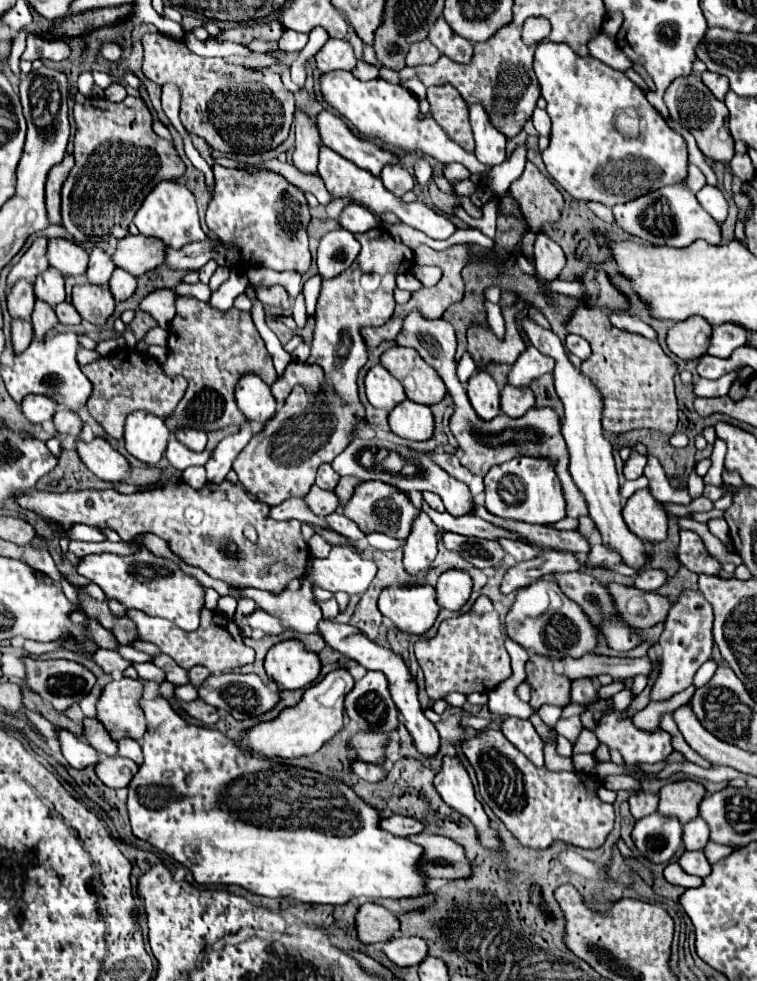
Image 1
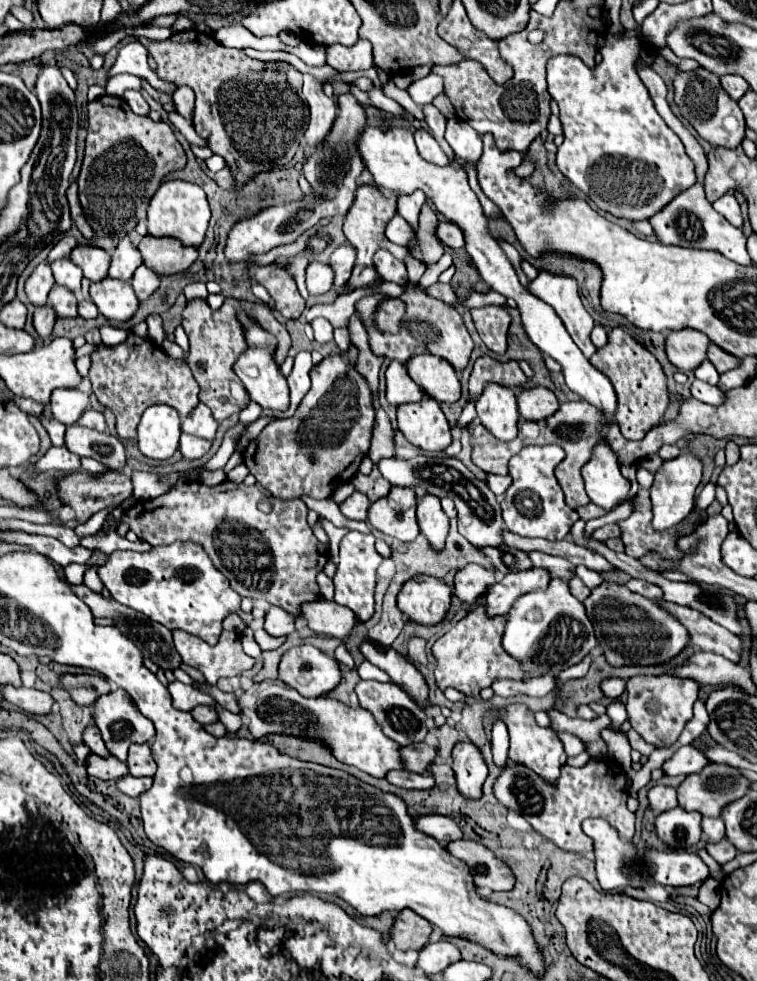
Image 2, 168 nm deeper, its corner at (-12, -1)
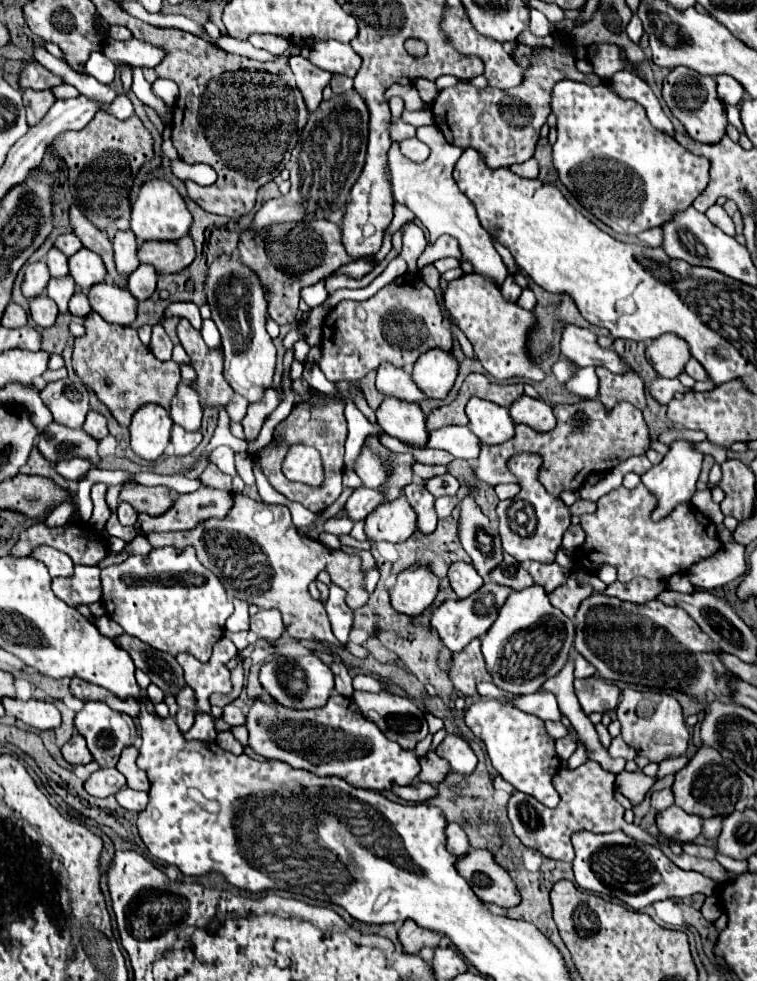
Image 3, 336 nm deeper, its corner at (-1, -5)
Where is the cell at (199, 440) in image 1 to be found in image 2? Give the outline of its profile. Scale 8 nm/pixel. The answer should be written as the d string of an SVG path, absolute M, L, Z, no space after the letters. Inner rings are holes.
M198 404L184 420L182 420L182 432L192 436L202 436L204 440L214 440L218 430L218 422L212 418L212 412L208 406Z

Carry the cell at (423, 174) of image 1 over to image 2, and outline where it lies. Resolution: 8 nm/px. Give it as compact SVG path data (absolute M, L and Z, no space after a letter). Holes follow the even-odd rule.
M418 130L416 132L416 146L418 146L418 152L424 160L432 162L432 164L438 164L438 166L446 166L450 164L448 156L442 152L442 148L438 146L438 142L432 138L430 132L426 130Z

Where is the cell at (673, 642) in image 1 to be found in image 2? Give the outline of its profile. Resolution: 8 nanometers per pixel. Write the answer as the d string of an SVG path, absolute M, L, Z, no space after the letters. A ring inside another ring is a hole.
M634 676L628 680L628 718L632 728L650 744L662 748L672 744L684 724L692 718L692 704L698 698L700 684L692 678L646 678L646 676Z

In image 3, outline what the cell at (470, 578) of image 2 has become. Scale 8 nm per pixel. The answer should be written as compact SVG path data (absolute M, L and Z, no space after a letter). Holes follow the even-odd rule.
M457 562L449 568L449 582L453 592L459 598L467 598L471 596L477 588L483 586L483 578L477 574L477 570L467 564L467 562Z

